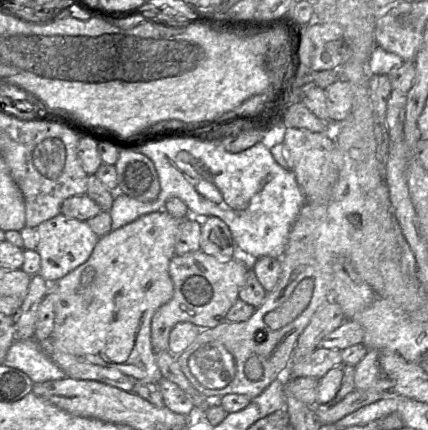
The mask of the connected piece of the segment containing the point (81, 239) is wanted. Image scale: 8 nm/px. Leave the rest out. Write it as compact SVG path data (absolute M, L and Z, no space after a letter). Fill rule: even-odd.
M62 214L42 222L35 229L38 236L36 251L40 256L41 275L48 283L54 283L85 263L95 248L99 237L86 222Z

